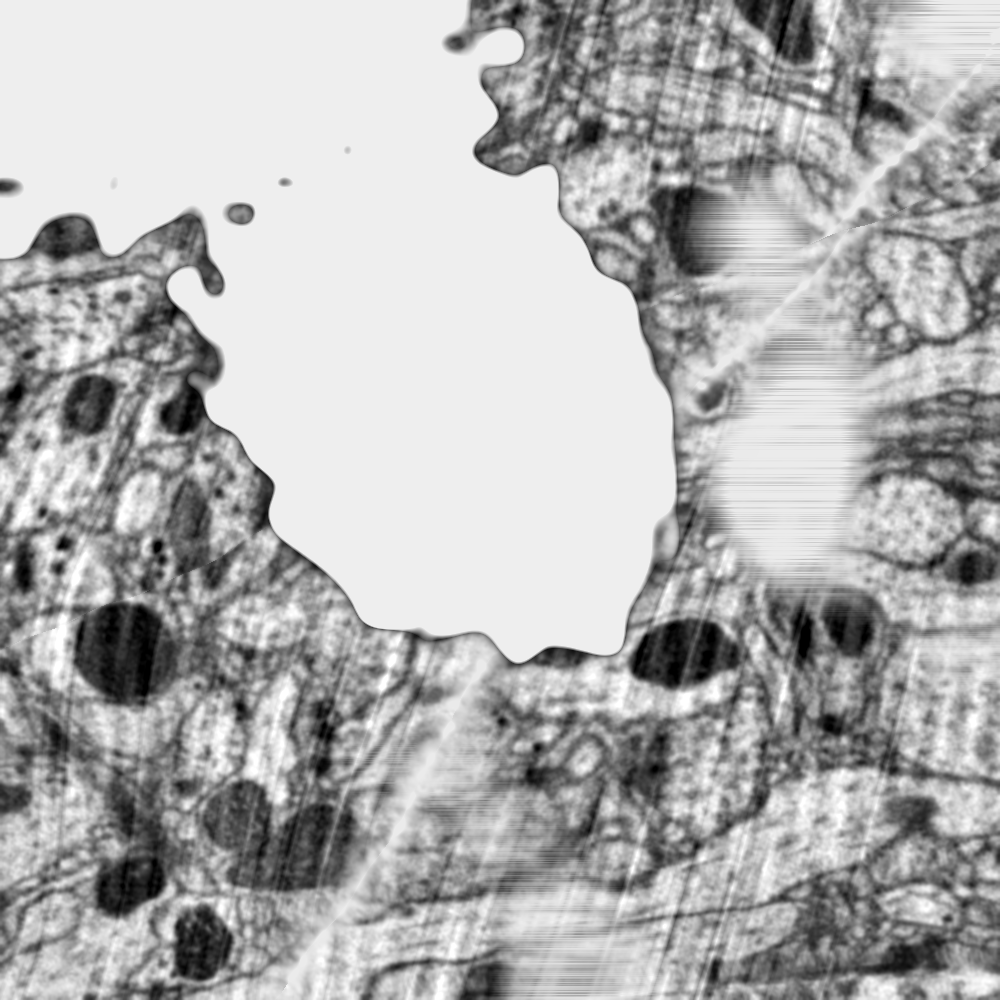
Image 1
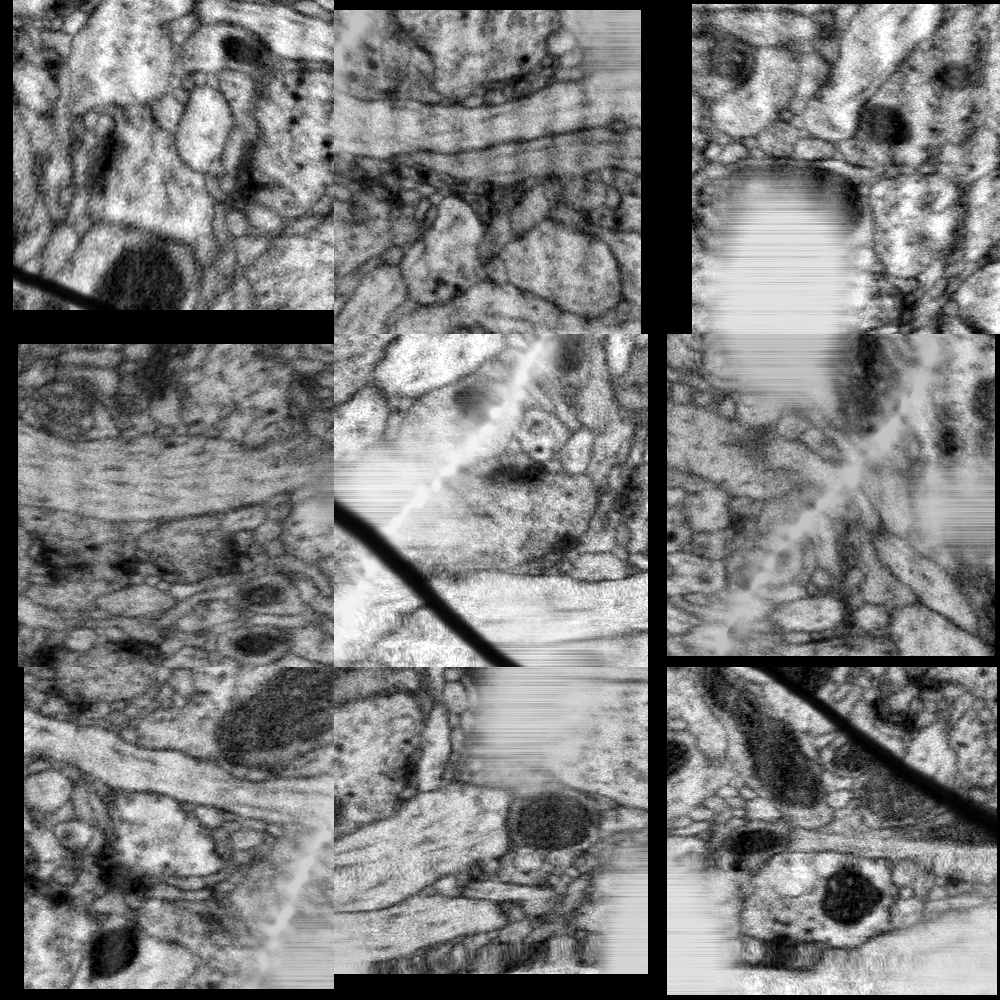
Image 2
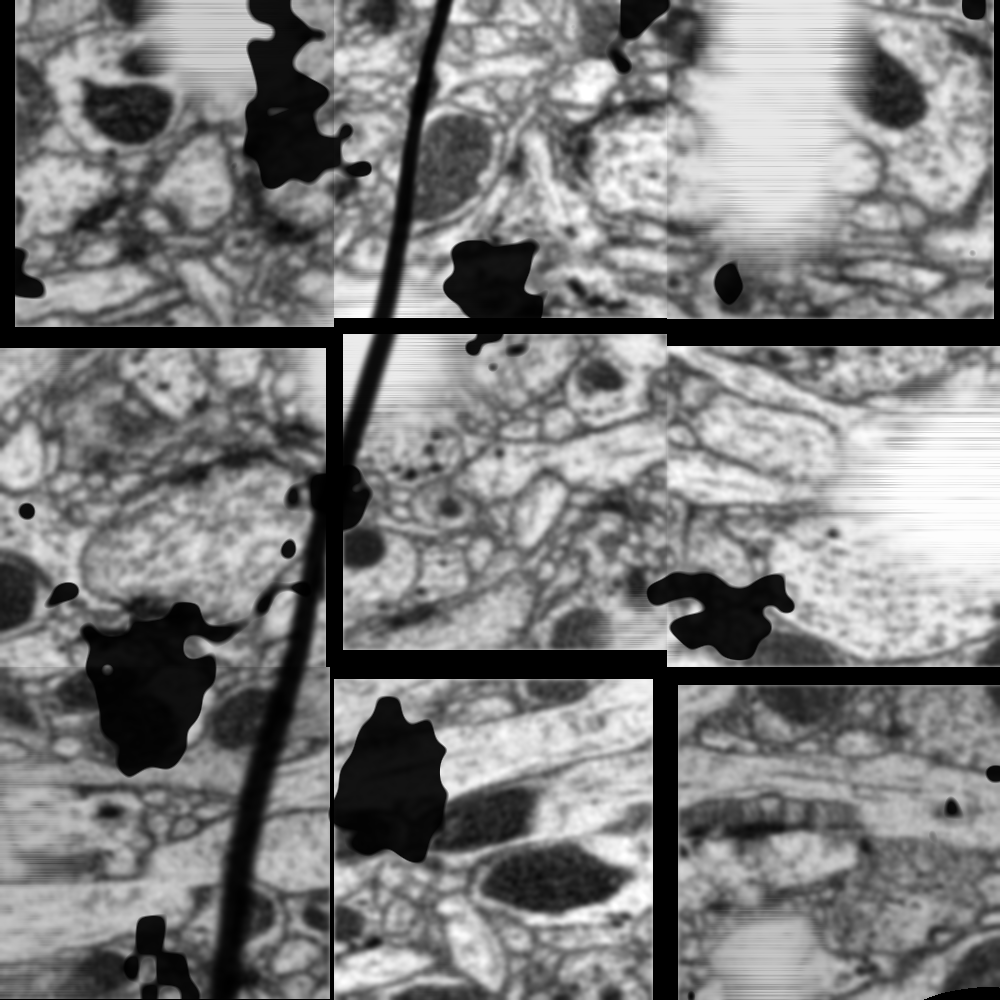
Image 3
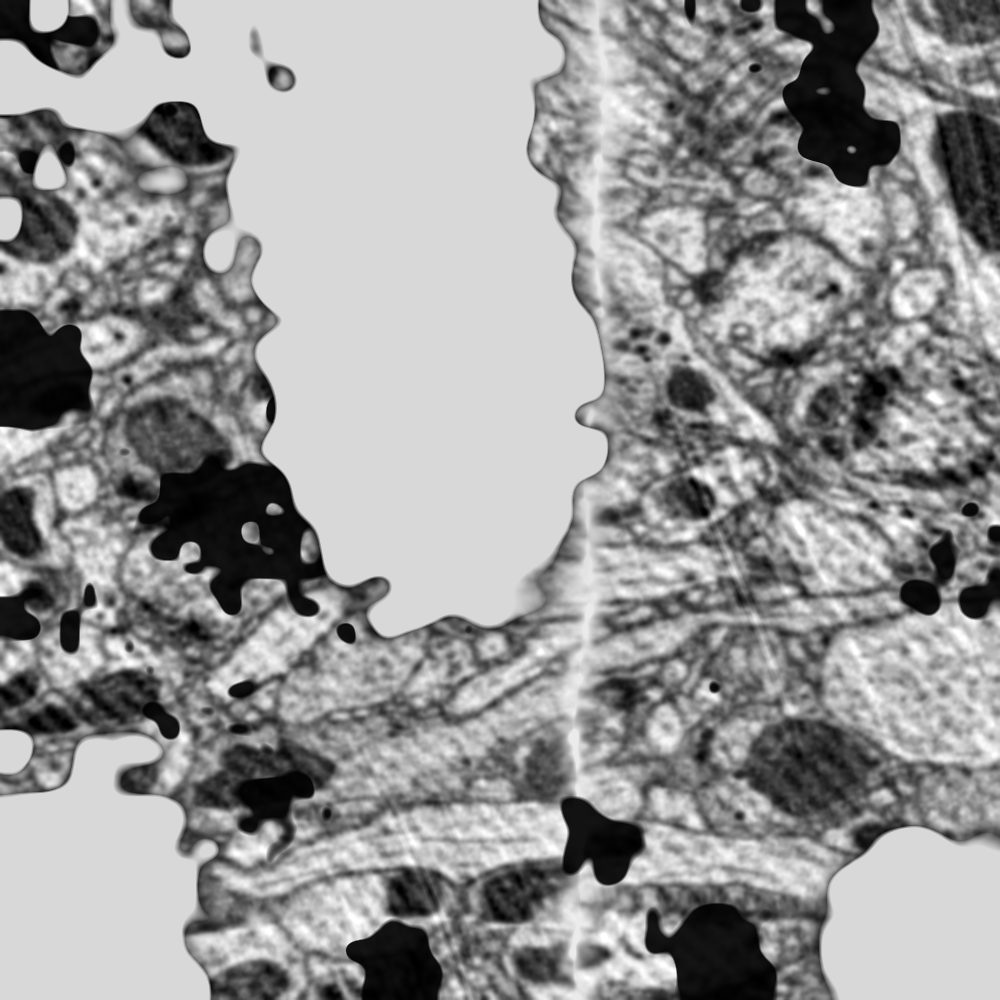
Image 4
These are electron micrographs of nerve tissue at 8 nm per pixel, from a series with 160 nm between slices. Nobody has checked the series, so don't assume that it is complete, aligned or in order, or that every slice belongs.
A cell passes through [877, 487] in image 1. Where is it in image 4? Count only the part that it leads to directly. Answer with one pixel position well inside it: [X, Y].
[839, 554]

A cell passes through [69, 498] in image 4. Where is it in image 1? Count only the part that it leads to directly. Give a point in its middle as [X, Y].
[138, 501]

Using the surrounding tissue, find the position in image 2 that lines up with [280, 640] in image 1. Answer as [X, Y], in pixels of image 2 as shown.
[315, 283]

